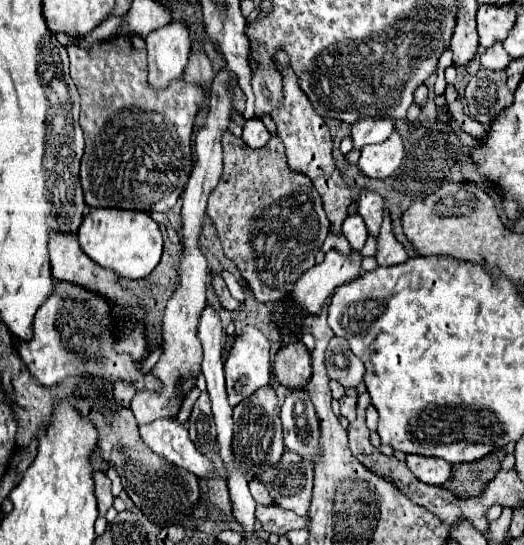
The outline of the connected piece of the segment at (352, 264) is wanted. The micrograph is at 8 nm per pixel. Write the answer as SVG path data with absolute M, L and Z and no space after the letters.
M332 248L326 252L322 264L316 264L314 268L306 270L304 276L300 276L298 284L294 284L292 298L298 300L308 314L316 314L336 286L346 284L362 274L362 260L364 258L360 252L350 252L344 256Z

